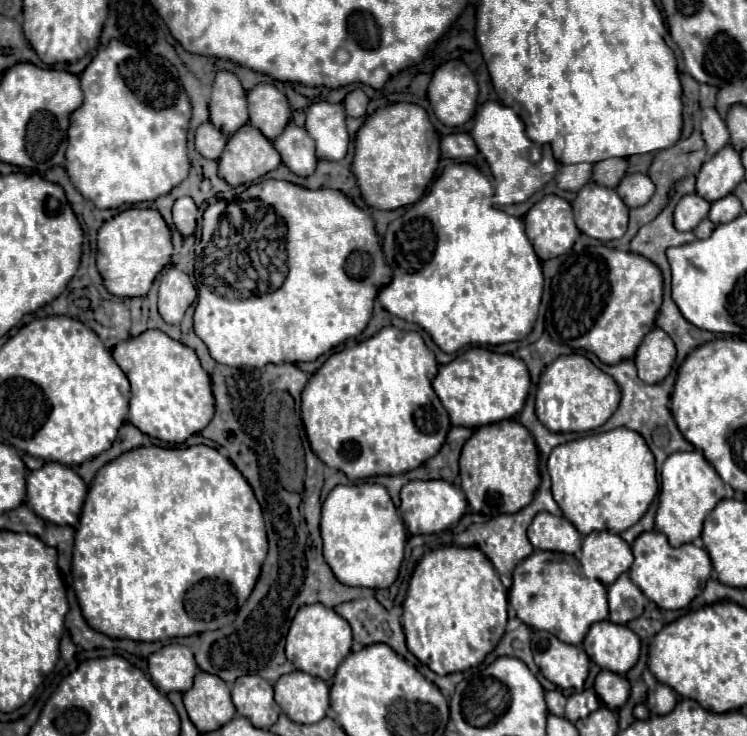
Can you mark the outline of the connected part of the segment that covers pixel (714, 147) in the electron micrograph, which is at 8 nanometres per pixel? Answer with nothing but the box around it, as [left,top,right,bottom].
[702,108,730,156]

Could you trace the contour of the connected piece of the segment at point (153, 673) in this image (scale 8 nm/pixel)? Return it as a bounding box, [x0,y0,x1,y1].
[148,644,198,694]

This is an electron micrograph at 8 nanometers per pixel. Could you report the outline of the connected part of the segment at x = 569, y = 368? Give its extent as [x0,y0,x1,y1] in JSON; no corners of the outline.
[536,356,620,432]

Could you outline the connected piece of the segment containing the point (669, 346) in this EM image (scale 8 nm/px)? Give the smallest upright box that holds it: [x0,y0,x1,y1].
[636,328,676,384]

